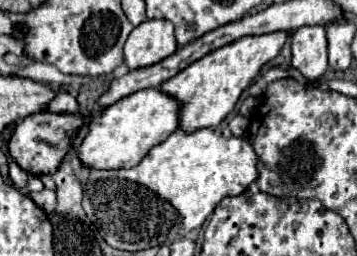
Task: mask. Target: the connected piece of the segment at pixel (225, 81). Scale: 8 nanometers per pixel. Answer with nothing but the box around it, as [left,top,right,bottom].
[159,31,287,133]

